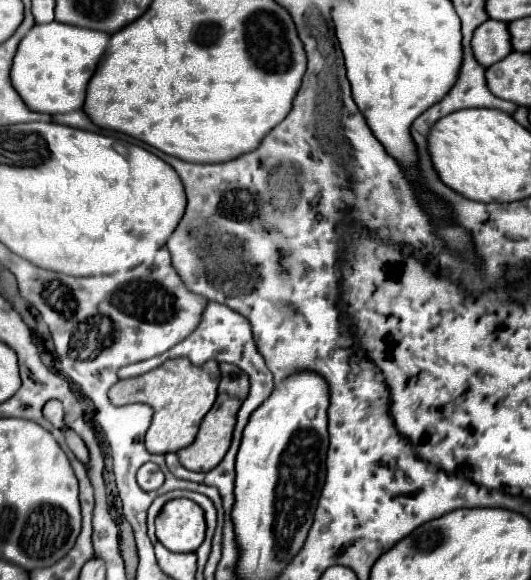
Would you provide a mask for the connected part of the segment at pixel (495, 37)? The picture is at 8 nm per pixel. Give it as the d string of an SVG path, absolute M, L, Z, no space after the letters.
M485 20L475 30L471 46L475 60L485 68L513 51L507 24L499 24L497 20Z

